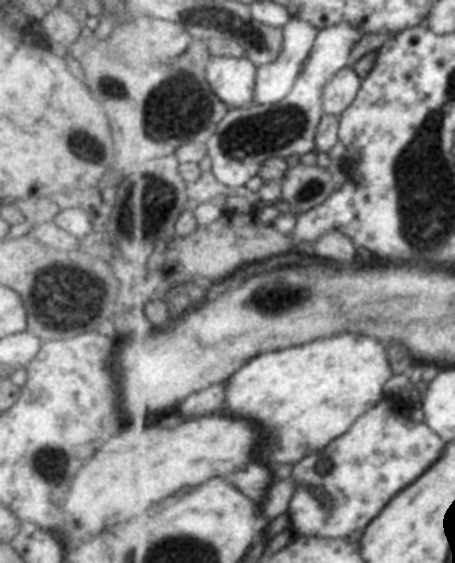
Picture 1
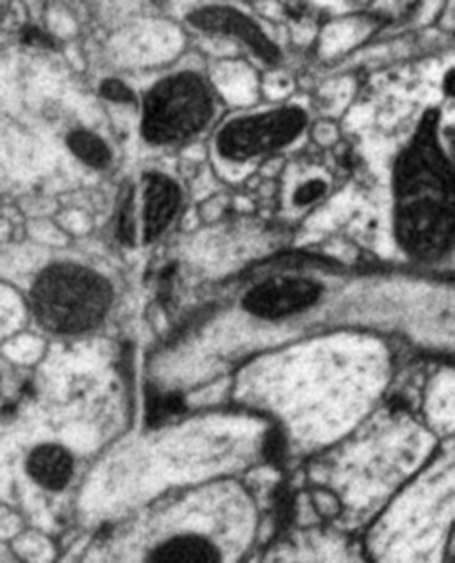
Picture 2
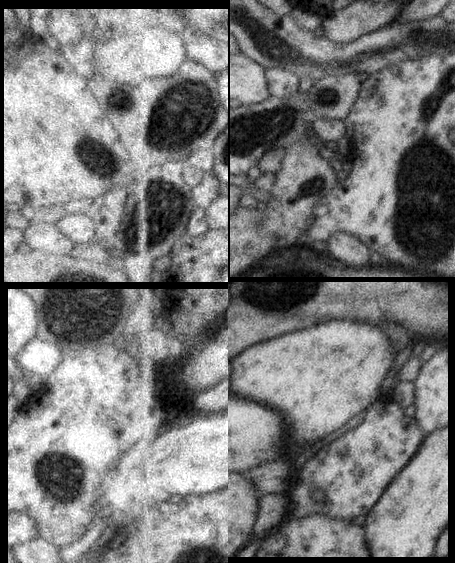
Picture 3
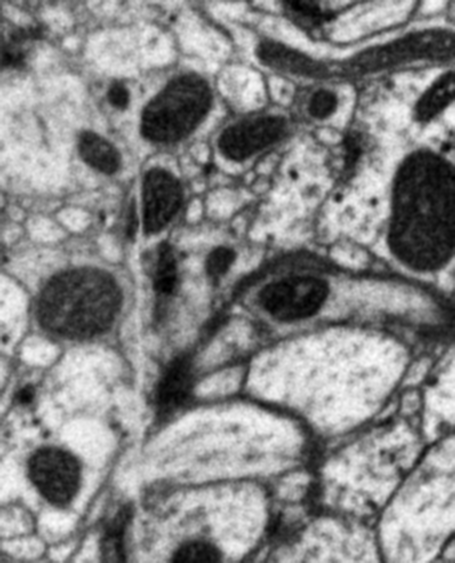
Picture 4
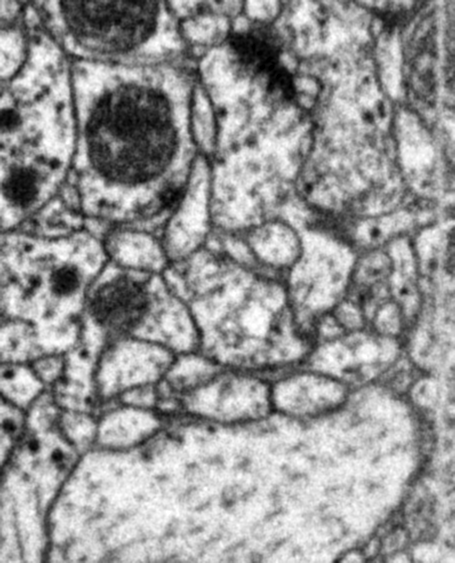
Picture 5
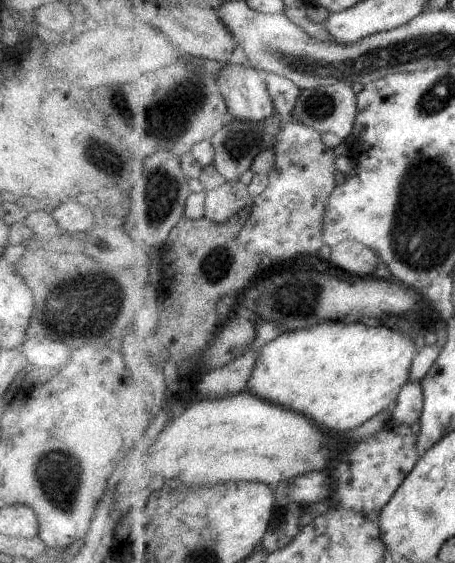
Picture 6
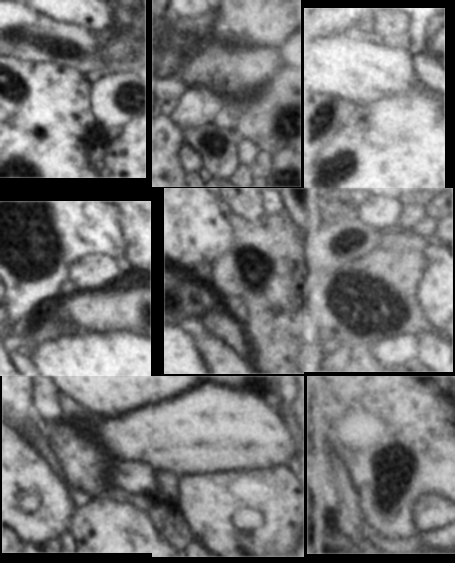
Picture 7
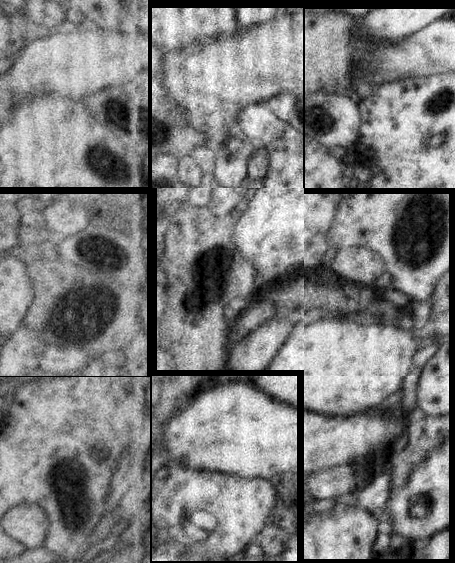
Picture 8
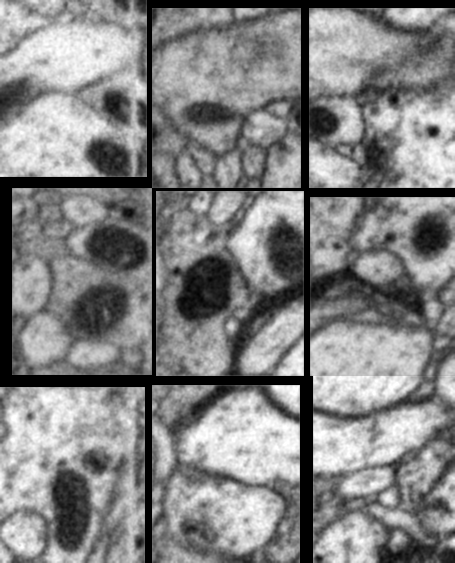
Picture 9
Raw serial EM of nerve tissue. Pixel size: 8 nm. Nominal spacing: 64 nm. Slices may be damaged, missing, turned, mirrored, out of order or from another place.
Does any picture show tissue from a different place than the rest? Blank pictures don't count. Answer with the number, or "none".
5

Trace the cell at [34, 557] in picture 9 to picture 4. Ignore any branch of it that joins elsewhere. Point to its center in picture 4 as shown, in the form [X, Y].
[8, 522]

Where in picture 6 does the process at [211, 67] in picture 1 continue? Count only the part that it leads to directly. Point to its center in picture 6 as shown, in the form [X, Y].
[244, 88]

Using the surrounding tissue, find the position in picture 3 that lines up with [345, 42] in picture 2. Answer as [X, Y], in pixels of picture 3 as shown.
[347, 37]

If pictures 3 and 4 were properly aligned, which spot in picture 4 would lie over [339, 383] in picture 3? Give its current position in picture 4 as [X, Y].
[346, 390]

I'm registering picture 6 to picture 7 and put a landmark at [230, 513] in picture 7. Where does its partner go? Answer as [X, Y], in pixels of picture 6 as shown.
[224, 520]

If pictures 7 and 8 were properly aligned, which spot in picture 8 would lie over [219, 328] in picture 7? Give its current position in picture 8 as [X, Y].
[251, 324]

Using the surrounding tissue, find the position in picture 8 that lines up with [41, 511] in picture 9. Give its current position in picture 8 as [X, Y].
[46, 502]

